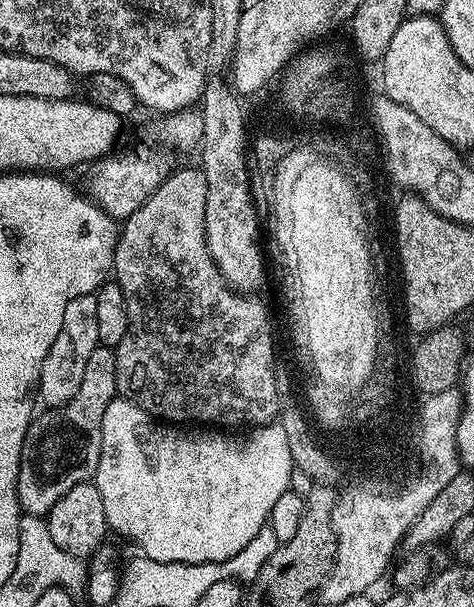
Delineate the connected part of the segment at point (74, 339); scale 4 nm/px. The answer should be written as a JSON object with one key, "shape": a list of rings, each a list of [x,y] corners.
{"shape":[[[82,294],[73,296],[69,304],[65,304],[65,316],[61,319],[61,332],[57,332],[57,340],[53,340],[53,348],[45,356],[41,364],[39,373],[39,384],[37,387],[37,398],[44,403],[44,407],[64,406],[67,401],[74,396],[77,388],[81,388],[81,380],[85,377],[85,364],[89,364],[89,356],[100,346],[99,337],[97,336],[97,300],[94,294]]]}

